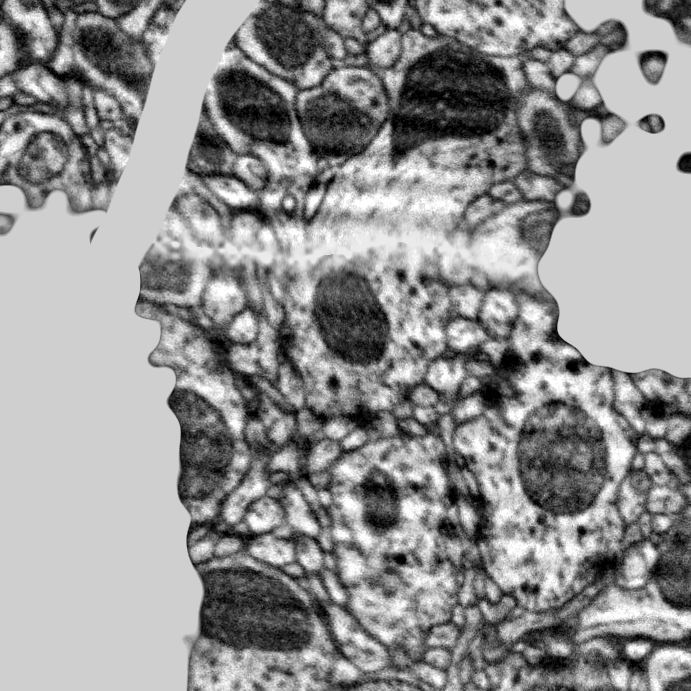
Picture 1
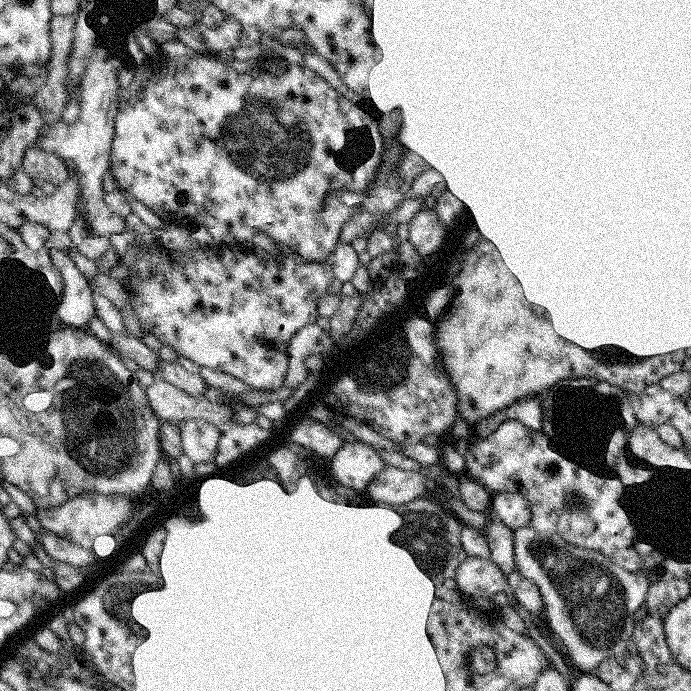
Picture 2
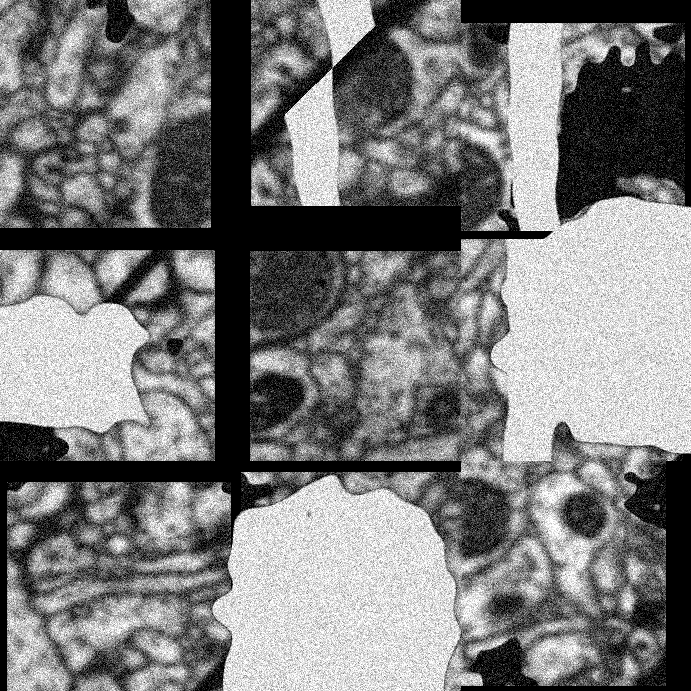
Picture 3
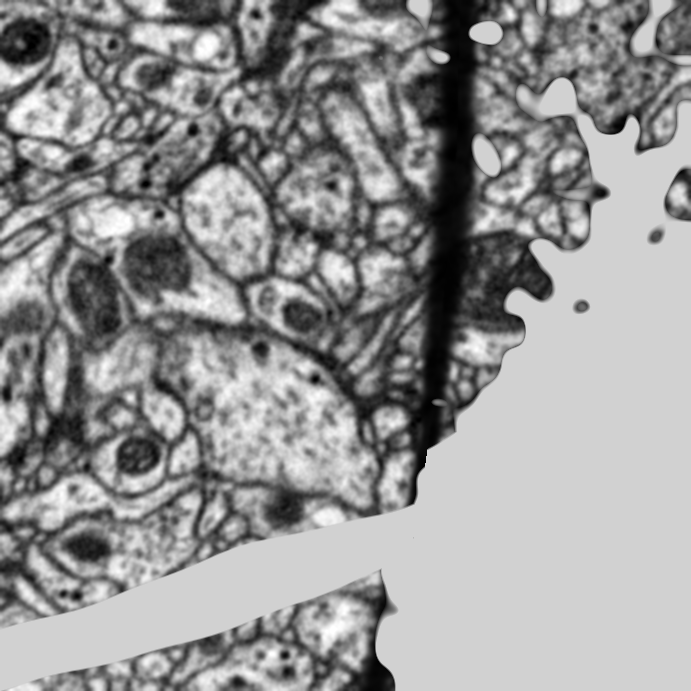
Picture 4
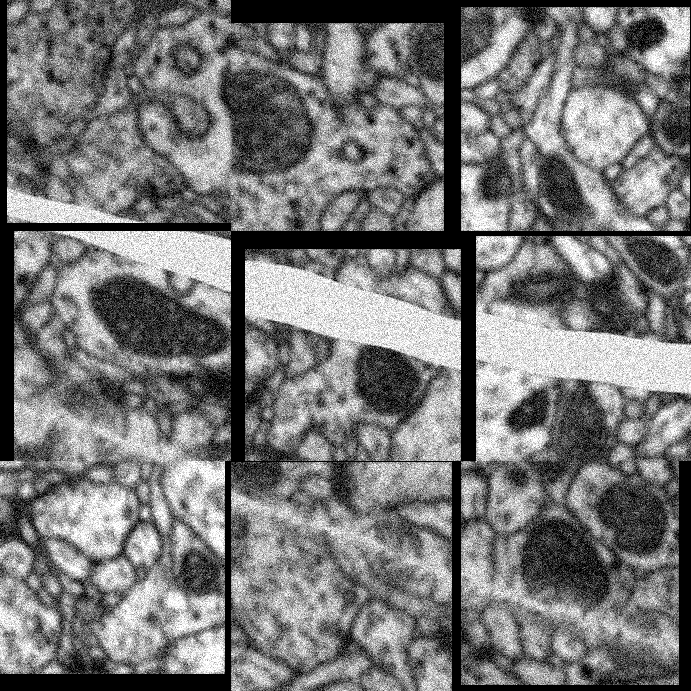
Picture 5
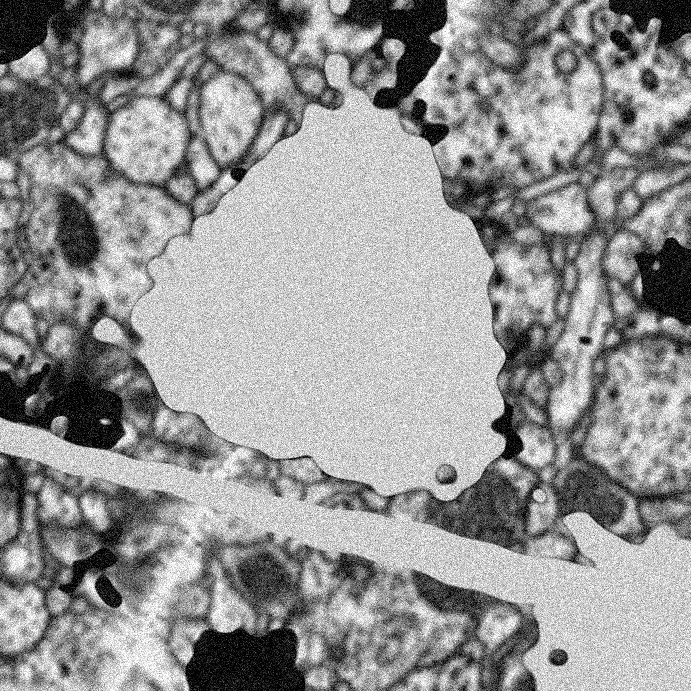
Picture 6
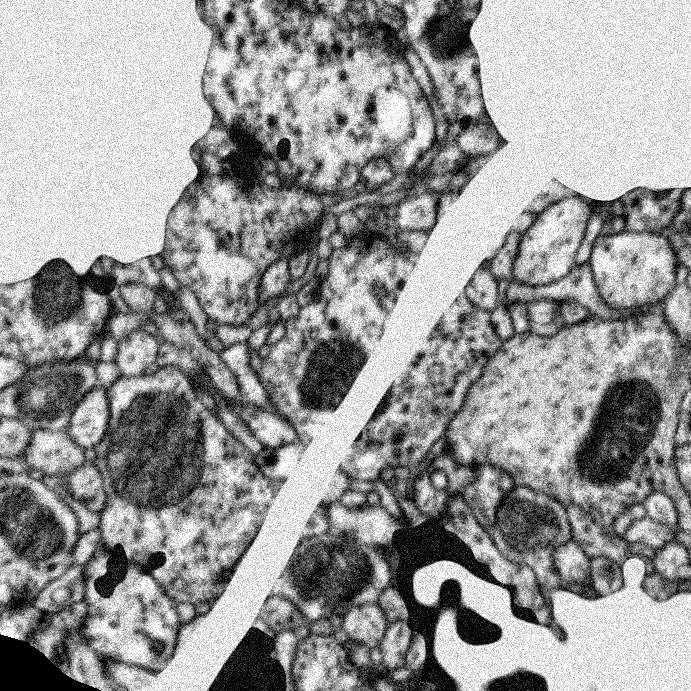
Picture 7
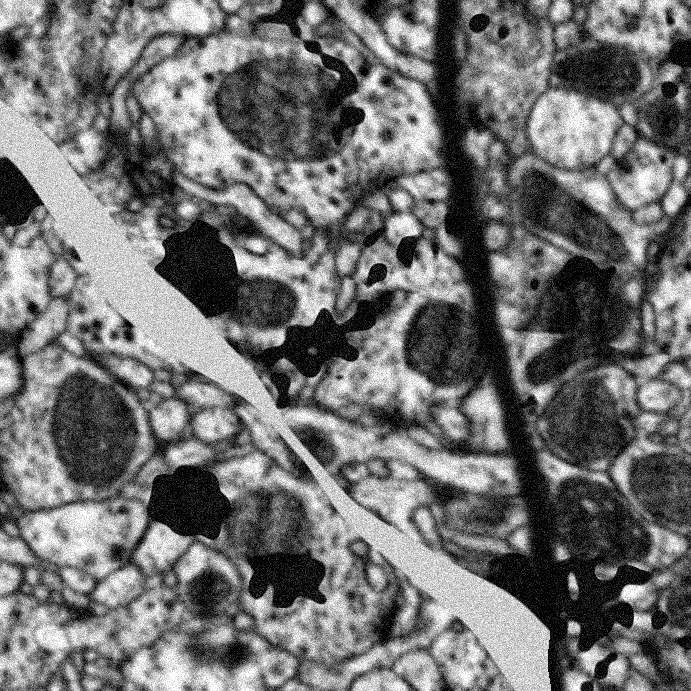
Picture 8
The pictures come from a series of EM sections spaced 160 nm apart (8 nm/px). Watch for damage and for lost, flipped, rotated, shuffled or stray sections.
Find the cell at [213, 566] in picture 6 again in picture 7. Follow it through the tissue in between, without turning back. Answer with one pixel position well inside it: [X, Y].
[367, 626]

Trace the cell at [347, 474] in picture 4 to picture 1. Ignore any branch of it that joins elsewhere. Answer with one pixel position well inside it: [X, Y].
[440, 145]

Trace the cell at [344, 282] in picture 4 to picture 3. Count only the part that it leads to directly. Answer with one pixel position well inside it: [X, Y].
[162, 650]

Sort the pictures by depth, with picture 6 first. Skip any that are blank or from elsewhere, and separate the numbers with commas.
6, 7, 2, 1, 8, 5, 3, 4

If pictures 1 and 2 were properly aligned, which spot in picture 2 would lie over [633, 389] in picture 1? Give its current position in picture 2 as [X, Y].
[351, 77]

